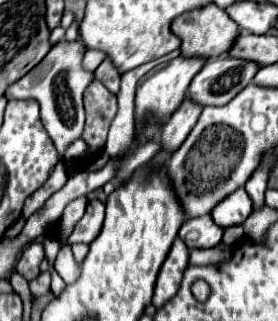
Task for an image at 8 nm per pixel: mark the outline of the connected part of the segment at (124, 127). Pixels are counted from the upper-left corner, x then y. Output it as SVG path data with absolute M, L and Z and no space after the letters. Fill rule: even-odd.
M145 63L137 69L121 75L120 90L117 95L119 111L117 111L115 119L111 121L111 129L109 129L109 137L107 137L107 145L105 145L105 153L111 157L115 157L117 153L125 153L125 149L129 151L129 145L133 145L135 87L137 87L139 79L153 67L155 67L155 63Z

